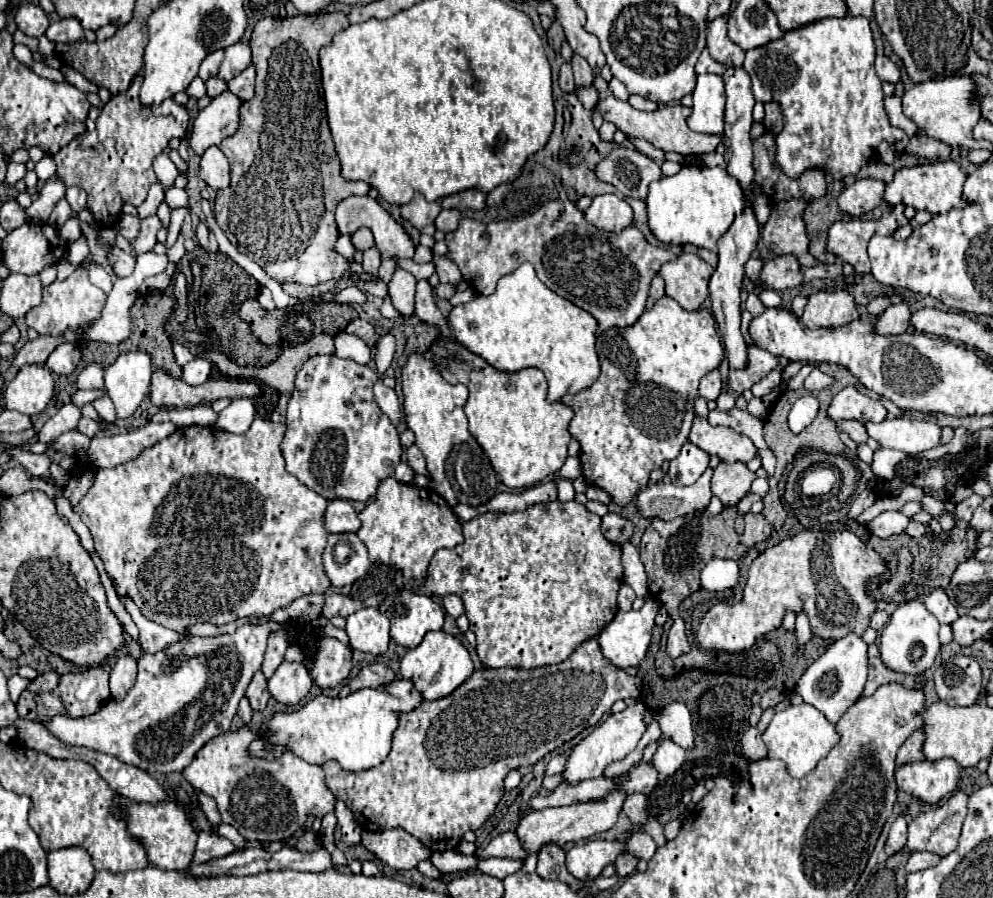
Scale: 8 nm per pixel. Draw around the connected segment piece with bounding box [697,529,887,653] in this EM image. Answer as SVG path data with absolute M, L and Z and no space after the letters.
M801 531L765 549L749 567L745 595L737 603L718 602L703 617L697 643L707 651L743 651L757 637L781 627L787 611L805 611L811 633L837 641L847 633L863 635L877 609L877 599L867 593L873 579L887 573L885 559L869 549L851 531Z

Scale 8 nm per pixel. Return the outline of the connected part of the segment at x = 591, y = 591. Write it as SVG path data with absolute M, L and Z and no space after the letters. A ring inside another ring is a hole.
M553 501L553 503L537 503L523 513L485 513L475 517L473 521L463 523L463 535L465 541L453 549L441 549L435 553L431 565L429 565L429 575L425 579L423 587L405 587L415 593L425 593L425 595L449 595L455 593L463 599L465 603L465 615L471 623L471 631L477 637L477 655L479 661L485 667L501 669L501 667L515 667L515 669L535 669L535 667L545 667L553 663L565 661L583 641L595 637L597 633L603 631L603 627L615 617L617 613L617 591L623 583L623 567L621 567L621 547L607 541L601 533L601 517L595 513L589 513L585 505L579 505L577 501Z

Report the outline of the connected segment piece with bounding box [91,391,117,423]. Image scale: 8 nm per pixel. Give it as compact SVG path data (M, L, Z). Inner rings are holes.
M103 391L103 397L95 399L91 405L95 407L95 411L97 411L103 419L107 419L107 421L111 421L111 423L117 419L117 415L115 415L115 407L113 407L113 403L111 403L111 399L107 397L105 391Z

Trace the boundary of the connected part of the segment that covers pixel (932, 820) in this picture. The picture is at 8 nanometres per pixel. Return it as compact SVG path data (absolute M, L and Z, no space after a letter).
M957 791L937 809L925 811L913 819L909 823L909 839L905 849L931 851L941 857L955 851L963 819L967 815L967 801L969 795L965 791Z

